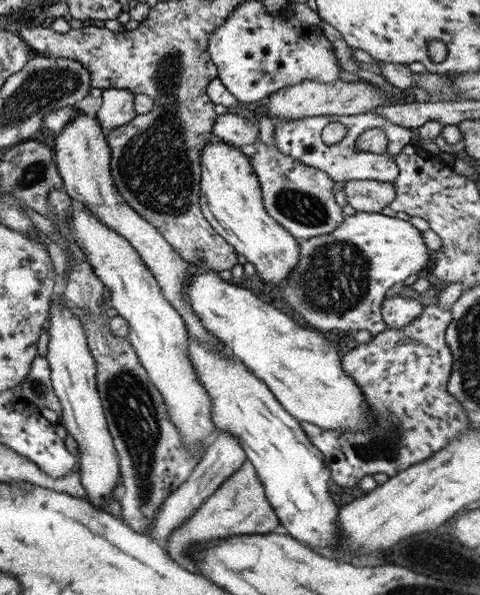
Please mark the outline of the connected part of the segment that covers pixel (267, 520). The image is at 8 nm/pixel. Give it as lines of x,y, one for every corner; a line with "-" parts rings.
244,461
210,497
206,498
201,507
170,533
166,540
166,552
177,565
198,575
197,568
189,558
189,548
199,543
192,542
208,542
234,535
266,534
278,524
278,517
264,496
263,484
258,480
250,462

